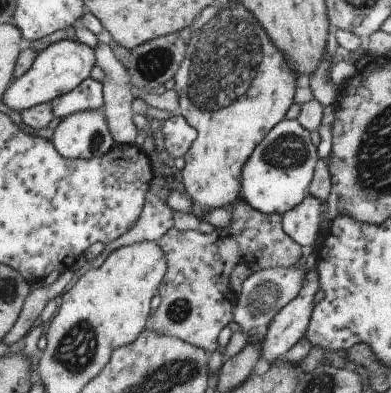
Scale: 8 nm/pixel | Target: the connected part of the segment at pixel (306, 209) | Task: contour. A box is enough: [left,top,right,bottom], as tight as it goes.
[281,196,322,246]

